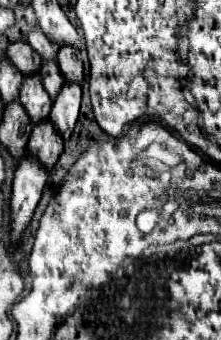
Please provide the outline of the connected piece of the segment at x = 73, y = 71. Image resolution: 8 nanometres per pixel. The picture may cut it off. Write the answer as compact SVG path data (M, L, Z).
M60 46L58 66L60 66L60 72L62 72L66 82L78 82L82 86L82 82L84 82L84 64L82 64L78 48Z

